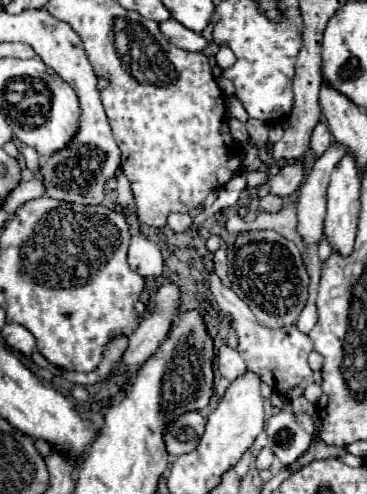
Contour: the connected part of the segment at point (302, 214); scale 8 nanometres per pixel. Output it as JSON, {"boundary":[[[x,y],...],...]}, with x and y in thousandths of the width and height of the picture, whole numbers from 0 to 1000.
{"boundary":[[[896,298],[858,330],[837,362],[826,366],[809,399],[809,472],[831,500],[864,496],[880,484],[880,439],[886,439],[886,395],[896,354],[940,314],[940,298]]]}

